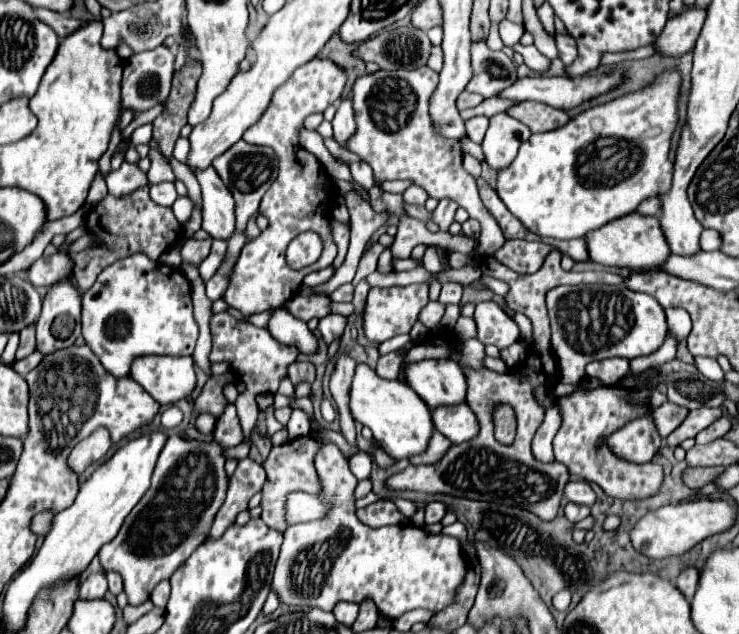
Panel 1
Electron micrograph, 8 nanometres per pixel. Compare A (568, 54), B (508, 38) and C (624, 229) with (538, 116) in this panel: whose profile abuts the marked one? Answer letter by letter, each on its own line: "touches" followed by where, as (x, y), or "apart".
A: apart
B: apart
C: apart

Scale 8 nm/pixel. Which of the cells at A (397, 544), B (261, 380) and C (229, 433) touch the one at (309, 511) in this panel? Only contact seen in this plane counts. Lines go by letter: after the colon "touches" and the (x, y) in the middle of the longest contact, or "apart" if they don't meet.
A: touches (315, 519)
B: apart
C: apart

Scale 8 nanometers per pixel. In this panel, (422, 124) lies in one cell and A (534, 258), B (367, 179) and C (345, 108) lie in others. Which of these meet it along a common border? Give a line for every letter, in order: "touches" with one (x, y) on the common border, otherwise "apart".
A: touches (497, 248)
B: touches (371, 169)
C: touches (354, 120)

